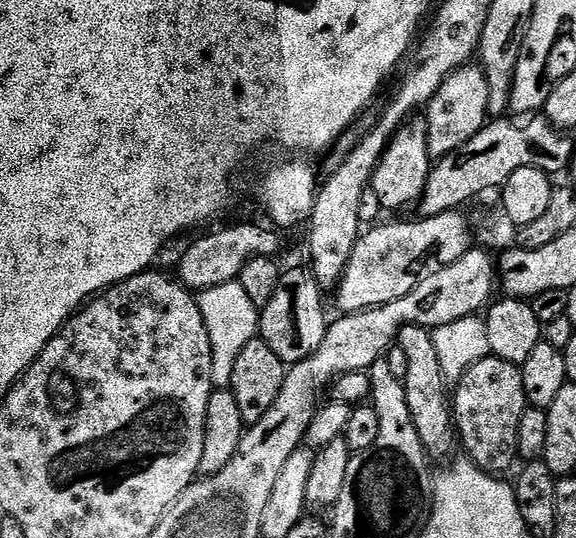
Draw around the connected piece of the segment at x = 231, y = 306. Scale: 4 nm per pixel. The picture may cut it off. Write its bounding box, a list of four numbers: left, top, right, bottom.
[197,281,260,389]

